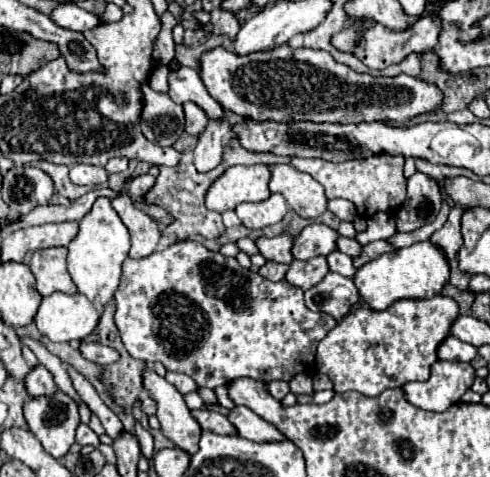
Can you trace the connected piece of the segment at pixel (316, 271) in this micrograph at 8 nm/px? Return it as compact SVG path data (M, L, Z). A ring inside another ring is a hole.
M319 255L315 259L309 259L309 261L299 261L295 259L291 265L289 265L289 271L287 271L287 281L295 287L301 287L303 291L315 287L325 275L329 273L329 265L327 265L327 257Z

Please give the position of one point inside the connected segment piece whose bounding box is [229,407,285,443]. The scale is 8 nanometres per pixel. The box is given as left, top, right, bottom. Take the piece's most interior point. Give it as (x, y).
(251, 426)

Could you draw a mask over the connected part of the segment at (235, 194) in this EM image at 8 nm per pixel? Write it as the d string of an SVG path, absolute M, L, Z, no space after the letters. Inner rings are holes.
M235 165L229 167L209 189L205 197L205 205L211 211L223 213L227 209L235 209L243 201L265 201L269 191L271 171L267 165Z

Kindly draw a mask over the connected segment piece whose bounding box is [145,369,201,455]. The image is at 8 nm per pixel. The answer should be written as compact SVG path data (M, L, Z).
M151 369L145 371L145 389L157 401L157 419L163 433L189 455L197 453L201 425L191 415L183 395Z

